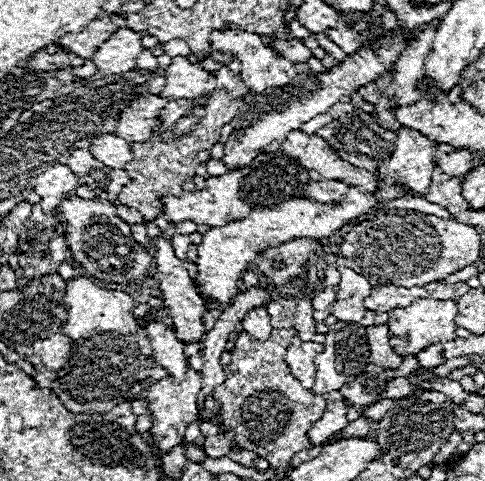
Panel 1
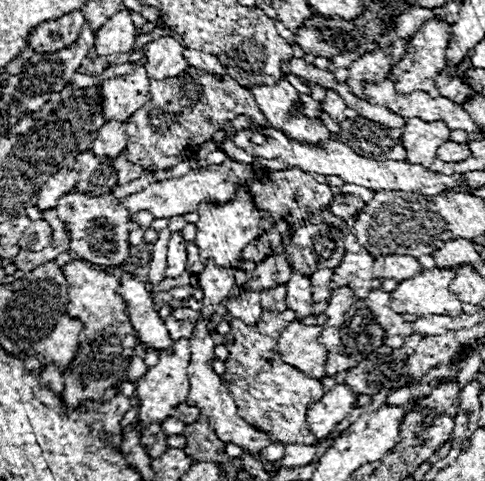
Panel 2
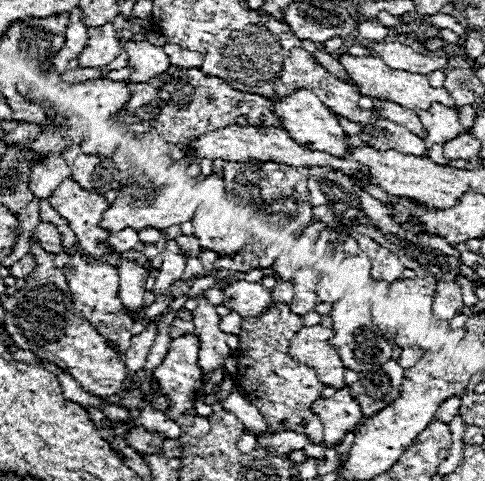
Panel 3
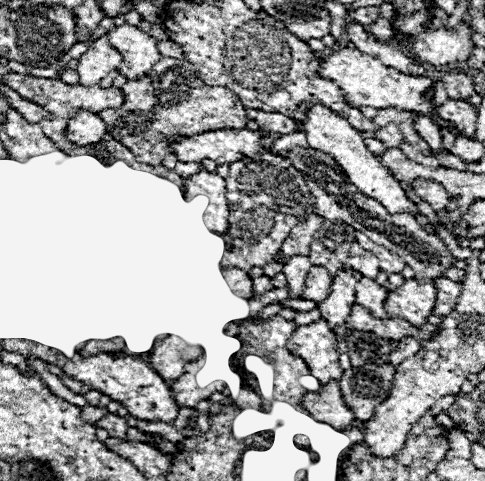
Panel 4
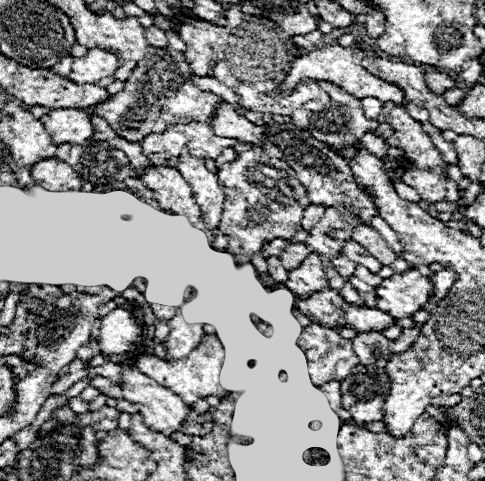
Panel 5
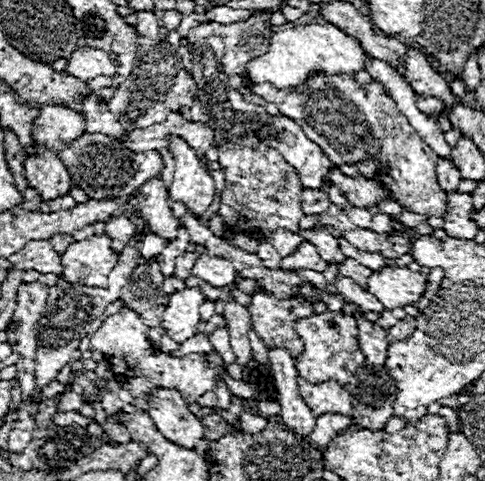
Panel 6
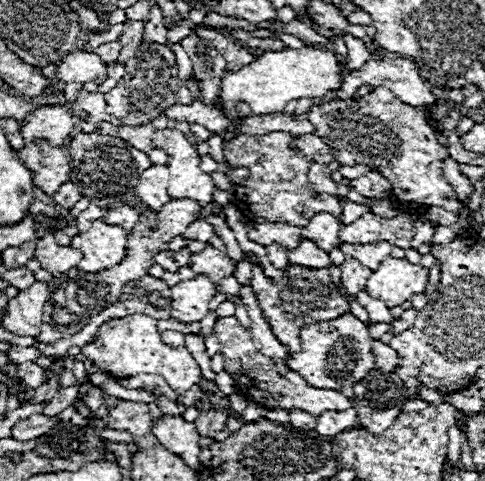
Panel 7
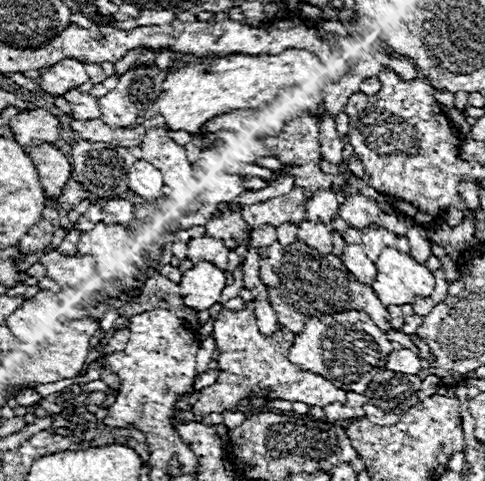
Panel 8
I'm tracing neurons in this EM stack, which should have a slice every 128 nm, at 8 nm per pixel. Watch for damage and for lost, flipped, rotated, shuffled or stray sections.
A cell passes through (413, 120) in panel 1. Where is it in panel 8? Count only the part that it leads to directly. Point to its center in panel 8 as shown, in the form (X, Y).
(193, 99)

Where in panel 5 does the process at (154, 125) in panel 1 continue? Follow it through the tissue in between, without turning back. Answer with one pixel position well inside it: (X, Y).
(38, 87)

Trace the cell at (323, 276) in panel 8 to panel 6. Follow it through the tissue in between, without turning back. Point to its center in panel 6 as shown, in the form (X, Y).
(272, 319)

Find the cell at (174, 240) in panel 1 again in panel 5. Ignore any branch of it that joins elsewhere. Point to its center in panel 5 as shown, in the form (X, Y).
(120, 332)

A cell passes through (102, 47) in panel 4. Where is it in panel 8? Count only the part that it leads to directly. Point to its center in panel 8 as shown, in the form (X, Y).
(67, 73)

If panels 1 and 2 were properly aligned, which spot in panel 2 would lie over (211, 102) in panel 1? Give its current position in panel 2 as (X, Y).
(203, 89)

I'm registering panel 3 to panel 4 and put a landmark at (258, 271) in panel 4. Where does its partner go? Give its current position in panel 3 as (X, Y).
(263, 274)

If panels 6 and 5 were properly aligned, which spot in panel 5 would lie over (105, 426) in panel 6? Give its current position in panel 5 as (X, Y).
(99, 425)

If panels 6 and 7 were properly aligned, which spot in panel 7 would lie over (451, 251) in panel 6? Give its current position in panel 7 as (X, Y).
(455, 244)

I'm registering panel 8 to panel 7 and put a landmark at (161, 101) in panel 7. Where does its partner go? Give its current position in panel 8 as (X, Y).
(154, 106)

